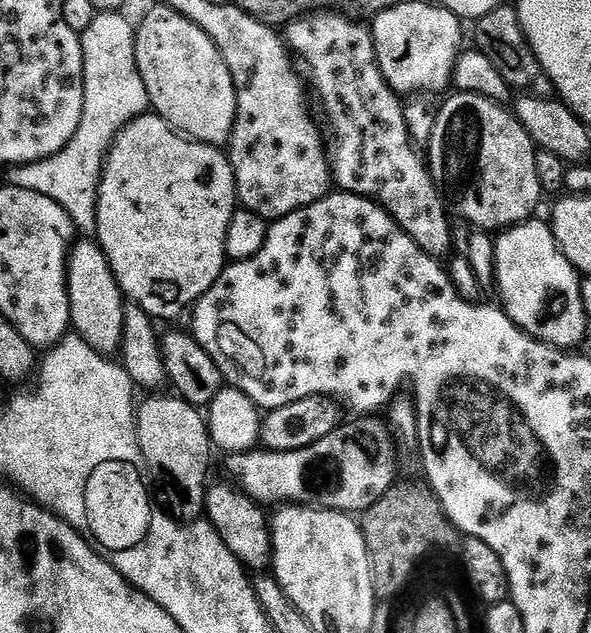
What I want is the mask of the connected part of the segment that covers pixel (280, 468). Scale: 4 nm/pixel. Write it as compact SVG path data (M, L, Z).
M352 419L356 420L341 423L326 438L302 450L253 450L229 455L231 479L241 492L261 506L311 506L329 508L331 512L363 514L397 483L396 448L392 445L394 436L383 419Z

